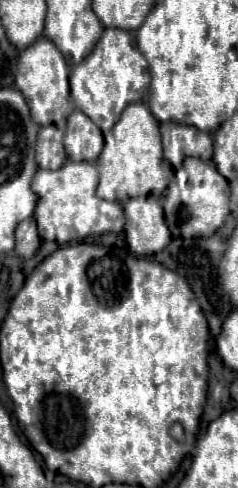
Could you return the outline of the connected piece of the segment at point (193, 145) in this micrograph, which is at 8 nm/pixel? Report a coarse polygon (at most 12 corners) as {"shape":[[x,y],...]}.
{"shape":[[160,122],[163,155],[175,169],[185,157],[211,159],[213,137]]}

